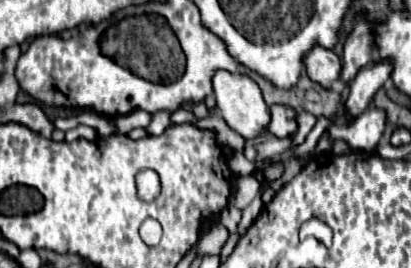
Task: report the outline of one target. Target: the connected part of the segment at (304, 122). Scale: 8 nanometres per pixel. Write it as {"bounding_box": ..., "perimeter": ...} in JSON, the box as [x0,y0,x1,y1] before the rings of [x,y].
{"bounding_box":[297,109,315,141],"perimeter":[[[299,109],[297,111],[297,125],[299,125],[299,141],[303,141],[303,137],[311,131],[311,127],[315,125],[315,117],[305,111],[305,109]]]}

